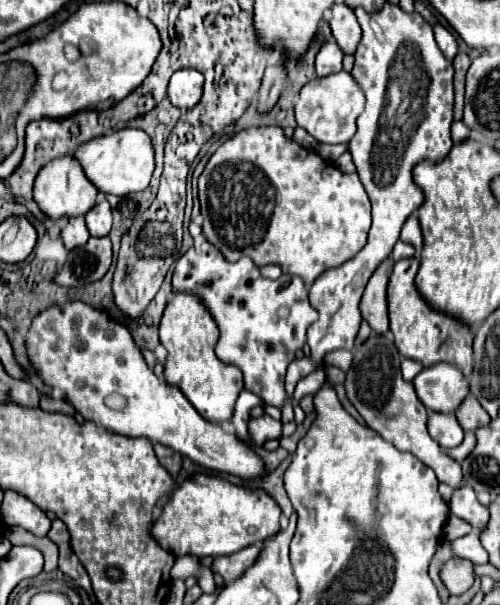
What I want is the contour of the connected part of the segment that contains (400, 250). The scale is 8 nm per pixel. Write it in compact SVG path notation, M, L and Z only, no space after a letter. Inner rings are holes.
M398 240L391 254L392 266L399 260L410 258L410 256L414 256L414 248L410 244Z

